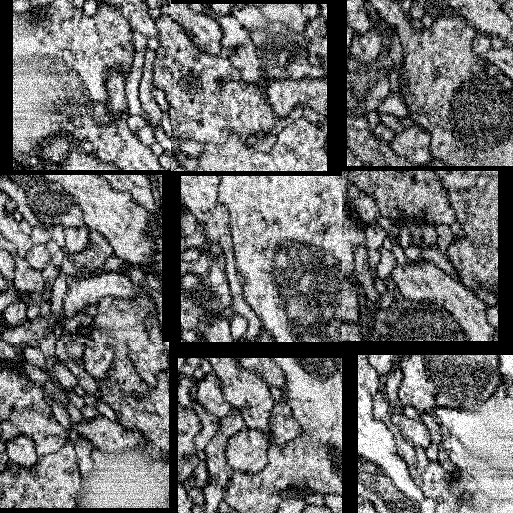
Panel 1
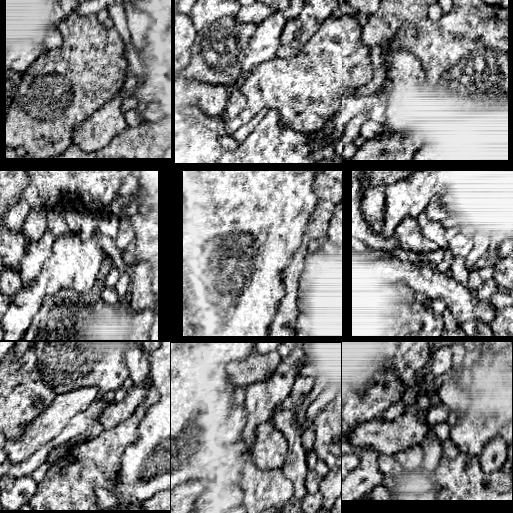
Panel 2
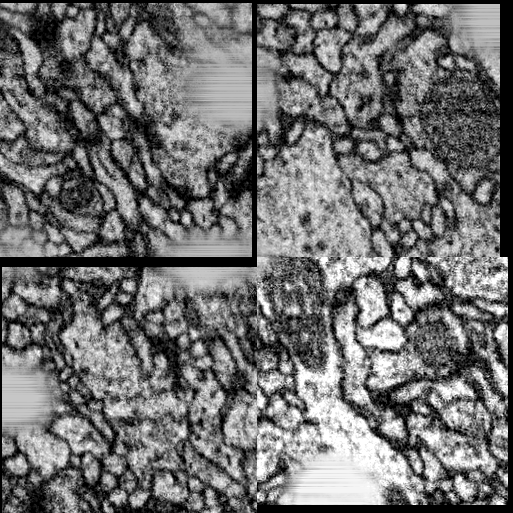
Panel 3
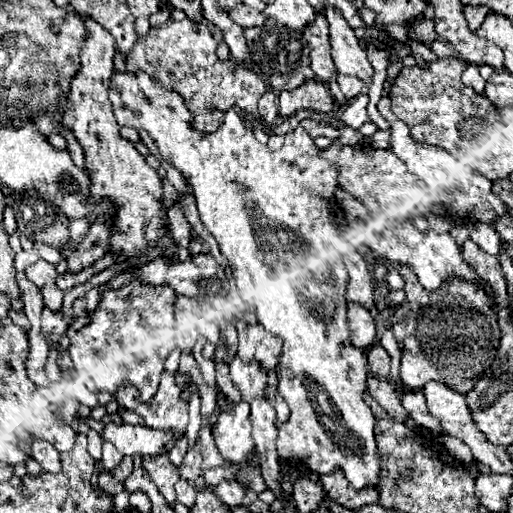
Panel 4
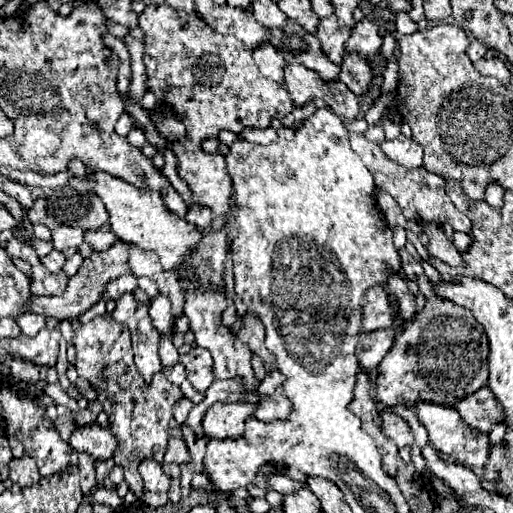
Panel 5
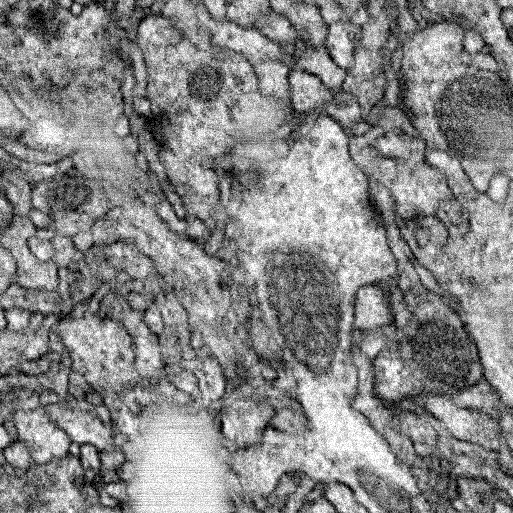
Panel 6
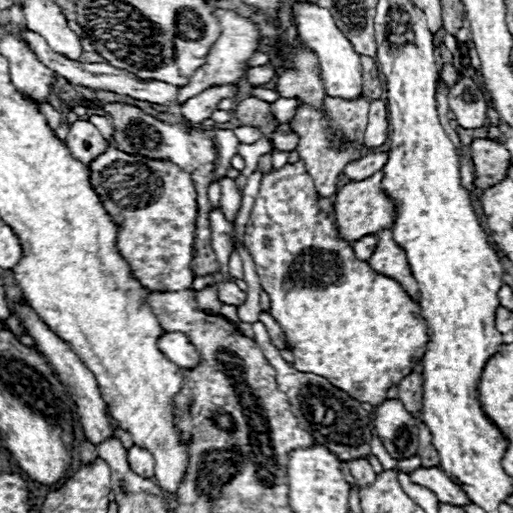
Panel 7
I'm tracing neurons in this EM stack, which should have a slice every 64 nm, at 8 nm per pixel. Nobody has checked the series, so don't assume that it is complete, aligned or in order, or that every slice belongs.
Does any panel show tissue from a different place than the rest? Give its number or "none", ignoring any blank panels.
7

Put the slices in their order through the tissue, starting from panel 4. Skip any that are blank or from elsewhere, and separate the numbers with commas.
4, 2, 1, 5, 6, 3

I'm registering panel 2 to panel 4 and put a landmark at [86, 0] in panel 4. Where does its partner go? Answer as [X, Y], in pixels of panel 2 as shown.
[417, 7]

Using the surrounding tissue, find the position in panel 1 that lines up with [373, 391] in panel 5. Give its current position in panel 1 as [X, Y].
[392, 399]

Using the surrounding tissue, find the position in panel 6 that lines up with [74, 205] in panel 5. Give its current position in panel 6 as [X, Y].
[71, 195]

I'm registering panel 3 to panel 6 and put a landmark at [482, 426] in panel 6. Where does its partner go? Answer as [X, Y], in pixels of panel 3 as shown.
[476, 417]

